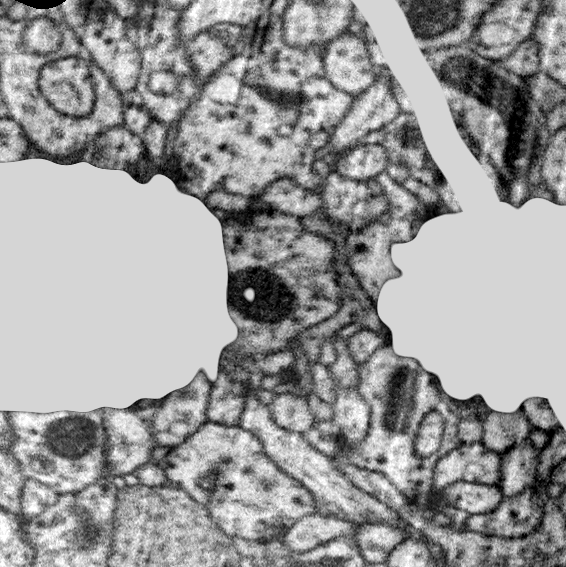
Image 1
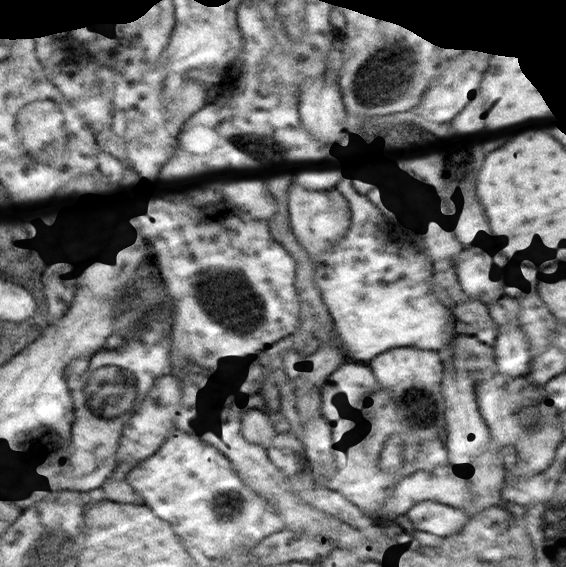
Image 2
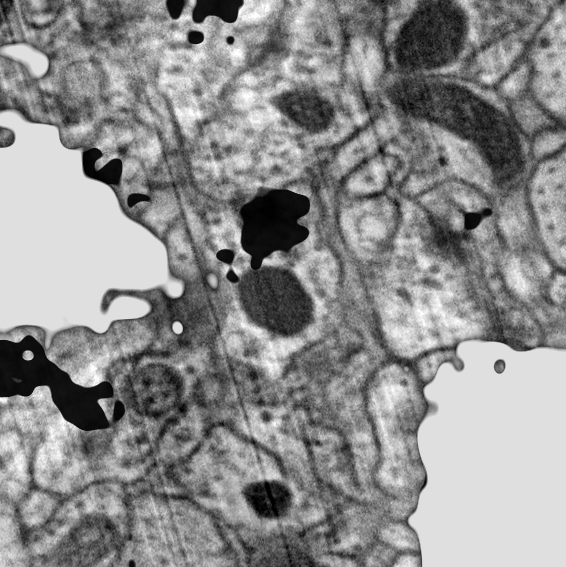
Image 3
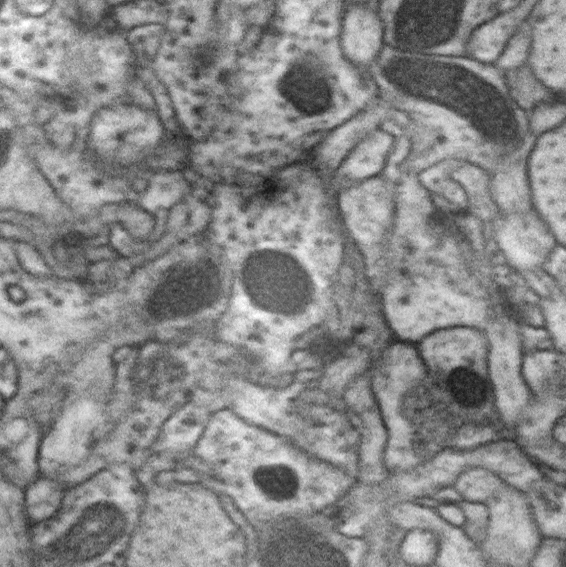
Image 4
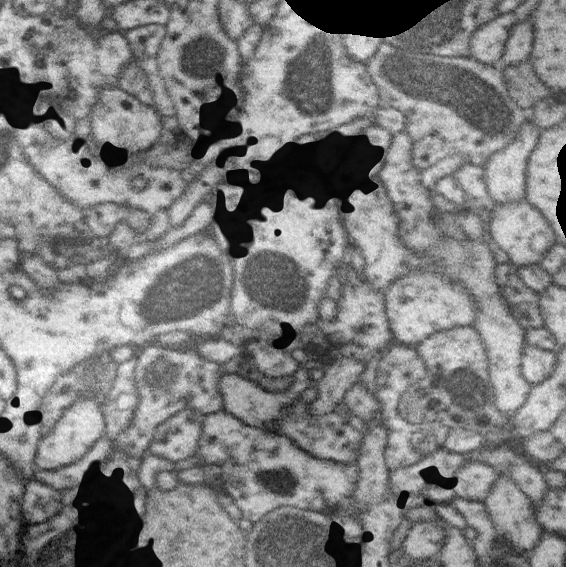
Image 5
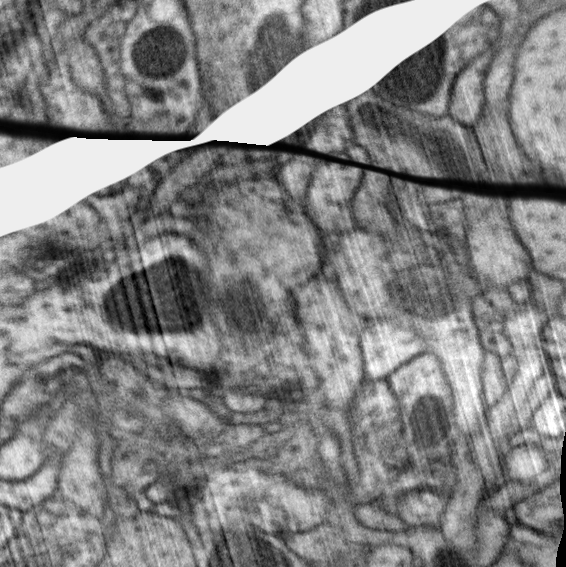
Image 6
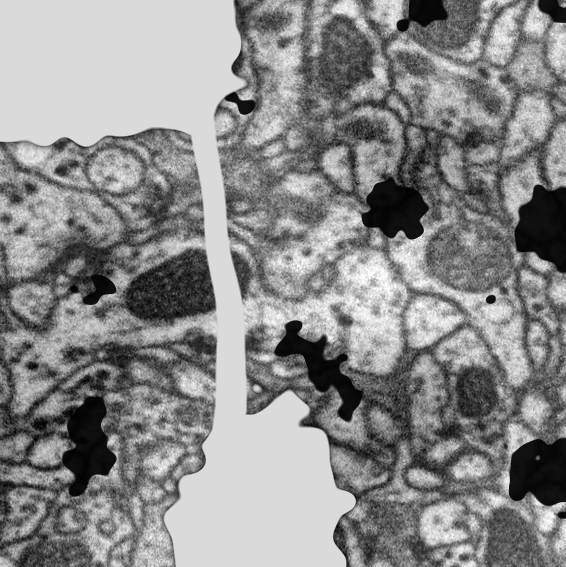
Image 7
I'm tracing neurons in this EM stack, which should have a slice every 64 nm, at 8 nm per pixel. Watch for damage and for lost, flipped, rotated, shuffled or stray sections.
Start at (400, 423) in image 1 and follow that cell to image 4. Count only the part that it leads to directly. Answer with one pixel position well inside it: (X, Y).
(412, 443)

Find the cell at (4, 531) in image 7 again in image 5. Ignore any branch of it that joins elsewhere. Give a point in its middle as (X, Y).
(41, 502)

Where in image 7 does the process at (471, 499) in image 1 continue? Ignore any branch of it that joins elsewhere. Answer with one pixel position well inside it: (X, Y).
(471, 467)

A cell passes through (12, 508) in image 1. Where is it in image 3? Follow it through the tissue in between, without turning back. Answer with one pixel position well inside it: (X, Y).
(6, 461)

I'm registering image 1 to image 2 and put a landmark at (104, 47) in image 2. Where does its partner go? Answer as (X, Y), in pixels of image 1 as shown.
(131, 5)

